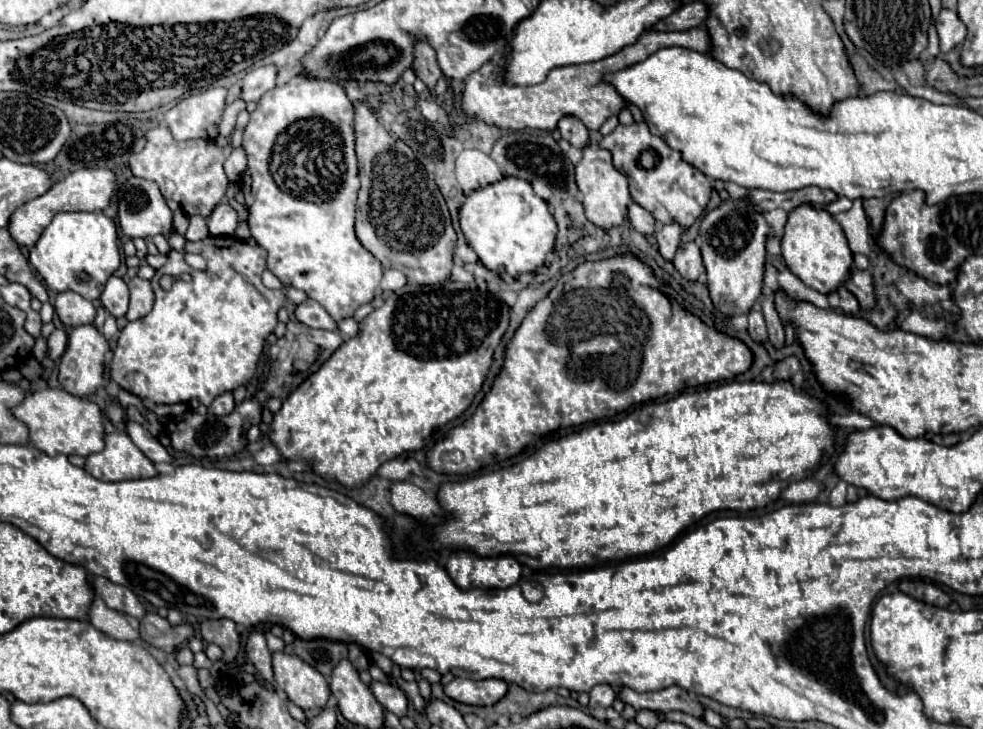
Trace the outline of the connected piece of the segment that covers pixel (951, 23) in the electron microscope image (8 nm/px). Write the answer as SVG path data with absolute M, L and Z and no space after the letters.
M941 9L939 17L937 17L937 33L939 33L941 51L947 53L955 45L963 43L963 39L967 37L967 27L963 25L963 21L959 21L957 11Z

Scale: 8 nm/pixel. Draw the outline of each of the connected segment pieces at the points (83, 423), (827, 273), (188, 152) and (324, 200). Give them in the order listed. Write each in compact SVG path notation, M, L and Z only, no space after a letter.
M41 389L25 397L25 401L13 409L13 415L27 423L31 443L47 455L81 455L89 457L105 447L105 427L101 421L101 409L97 403L75 397L65 389Z
M799 205L789 213L781 237L781 253L793 275L797 275L811 289L825 295L843 285L853 267L853 253L847 245L841 225L827 209L813 205Z
M165 125L153 127L145 133L147 145L141 153L131 155L129 167L135 177L155 181L165 199L177 201L187 215L209 217L211 211L225 199L227 177L223 173L223 163L231 155L231 145L219 149L213 141L191 139L191 141L175 141L171 131Z
M297 73L289 83L275 87L273 91L267 91L259 101L257 109L251 113L249 125L243 131L243 145L247 153L247 169L241 177L241 191L245 191L245 207L249 211L249 231L251 237L257 241L267 251L267 269L275 273L283 285L295 287L305 291L307 297L315 299L335 321L341 321L345 317L351 317L359 305L369 303L375 293L379 291L383 267L381 263L357 241L353 223L355 223L355 201L359 193L359 177L357 177L357 159L355 159L355 149L353 149L353 105L345 93L345 89L333 81L333 79L319 79L319 77L309 77L303 73Z

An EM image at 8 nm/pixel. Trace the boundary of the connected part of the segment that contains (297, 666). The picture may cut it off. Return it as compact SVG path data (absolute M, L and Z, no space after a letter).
M273 653L273 671L275 681L285 683L283 691L301 709L319 709L327 705L331 691L325 677L297 655Z

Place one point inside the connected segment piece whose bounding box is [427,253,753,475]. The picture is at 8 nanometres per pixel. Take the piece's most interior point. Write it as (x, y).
(601, 341)

